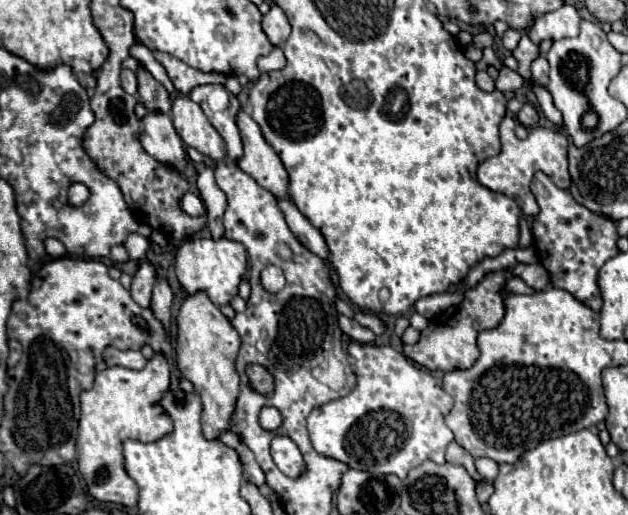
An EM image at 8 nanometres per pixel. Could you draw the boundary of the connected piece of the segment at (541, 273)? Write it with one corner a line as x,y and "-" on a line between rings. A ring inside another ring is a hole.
519,263
513,267
513,275
521,277
533,289
547,289
551,285
547,269
541,263
531,263
531,265

